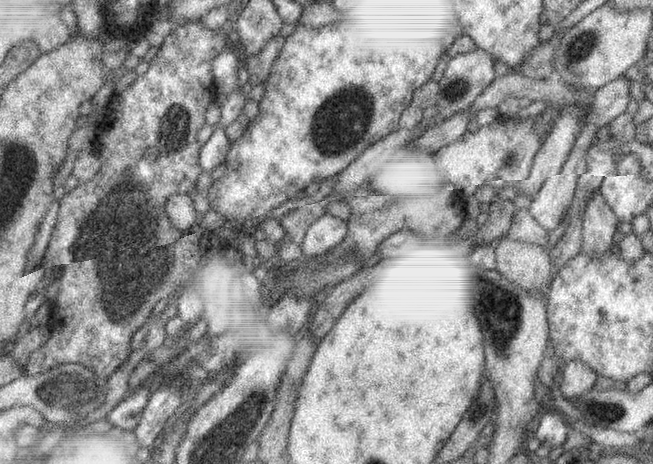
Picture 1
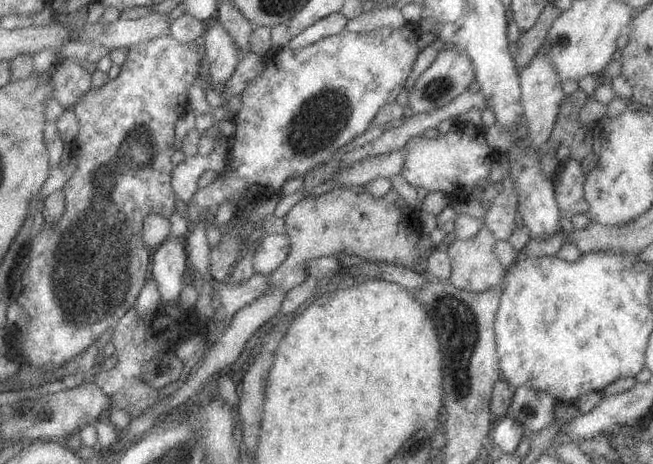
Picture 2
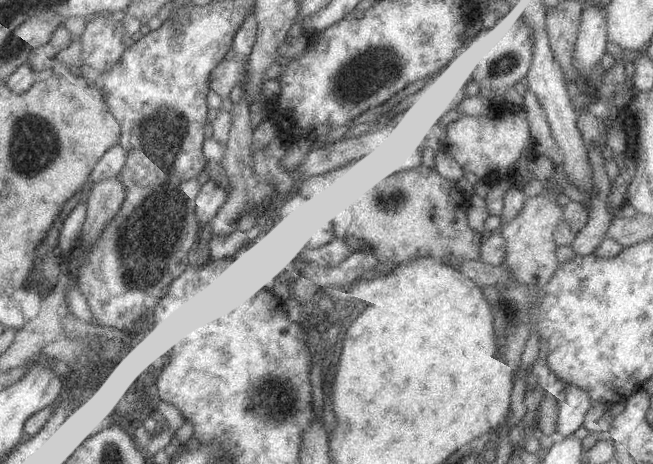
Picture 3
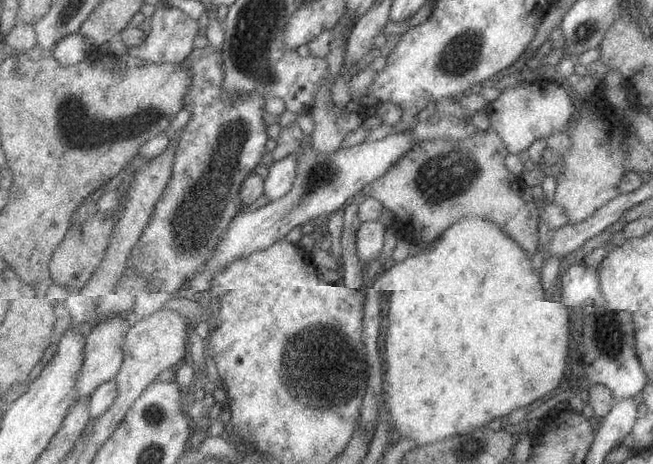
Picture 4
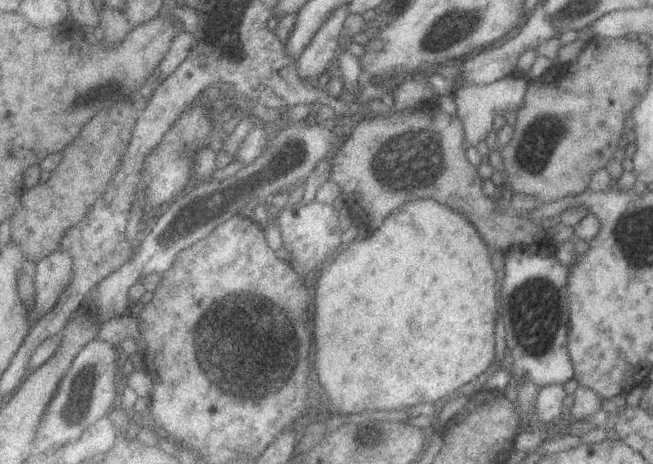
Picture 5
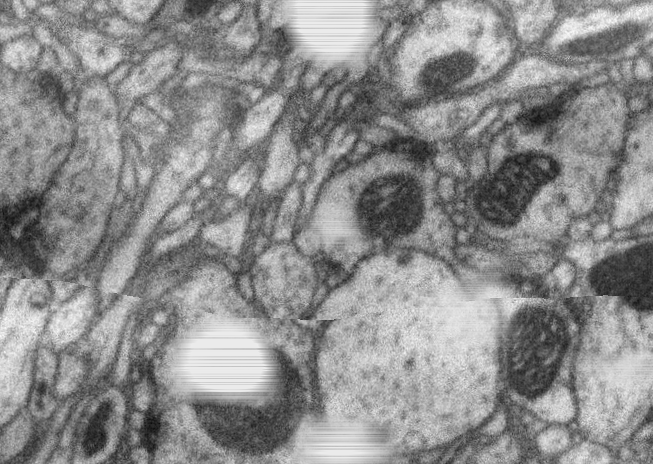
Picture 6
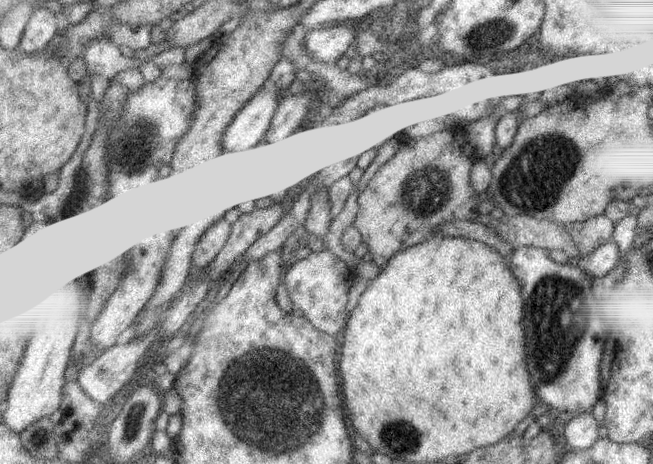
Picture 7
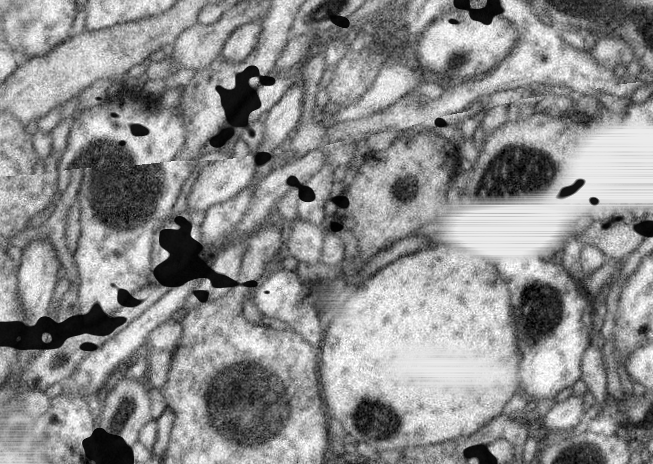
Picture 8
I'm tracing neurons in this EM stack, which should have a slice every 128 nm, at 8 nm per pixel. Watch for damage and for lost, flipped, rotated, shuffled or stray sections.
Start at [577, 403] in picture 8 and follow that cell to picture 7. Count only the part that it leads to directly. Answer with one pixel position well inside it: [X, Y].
[582, 433]

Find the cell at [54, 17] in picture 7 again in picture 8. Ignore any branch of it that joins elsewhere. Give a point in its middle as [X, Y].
[3, 61]

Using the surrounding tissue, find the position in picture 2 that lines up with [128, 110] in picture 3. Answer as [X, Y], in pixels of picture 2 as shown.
[99, 146]

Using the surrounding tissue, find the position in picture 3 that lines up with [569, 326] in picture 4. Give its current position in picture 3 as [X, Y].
[503, 346]

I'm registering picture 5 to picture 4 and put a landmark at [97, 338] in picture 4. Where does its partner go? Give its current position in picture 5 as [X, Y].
[24, 305]

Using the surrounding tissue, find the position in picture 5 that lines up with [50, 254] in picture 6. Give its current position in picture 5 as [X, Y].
[76, 202]

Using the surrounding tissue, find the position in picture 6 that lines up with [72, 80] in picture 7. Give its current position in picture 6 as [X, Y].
[55, 99]

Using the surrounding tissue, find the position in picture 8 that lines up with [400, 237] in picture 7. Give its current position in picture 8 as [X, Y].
[377, 250]

